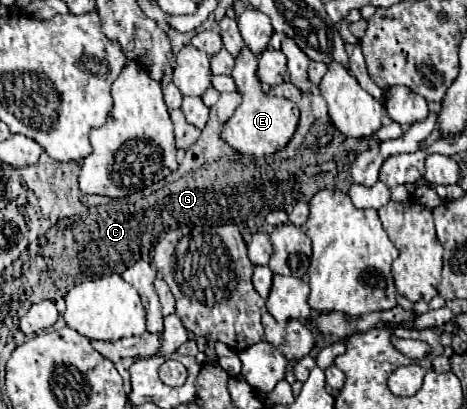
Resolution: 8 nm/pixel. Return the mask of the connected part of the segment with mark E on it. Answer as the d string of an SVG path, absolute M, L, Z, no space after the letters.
M248 47L240 51L236 57L236 65L232 69L232 79L236 83L238 93L242 95L242 103L236 107L234 115L226 121L222 129L222 139L244 157L264 157L274 155L282 151L290 139L294 137L294 131L298 127L298 107L296 103L288 101L286 97L272 97L262 91L262 83L256 75L258 59L252 55Z

